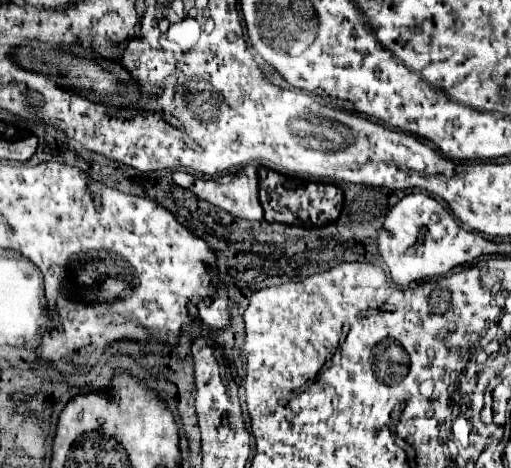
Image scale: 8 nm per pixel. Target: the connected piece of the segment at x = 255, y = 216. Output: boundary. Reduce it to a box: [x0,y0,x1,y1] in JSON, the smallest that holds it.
[173,166,263,220]

